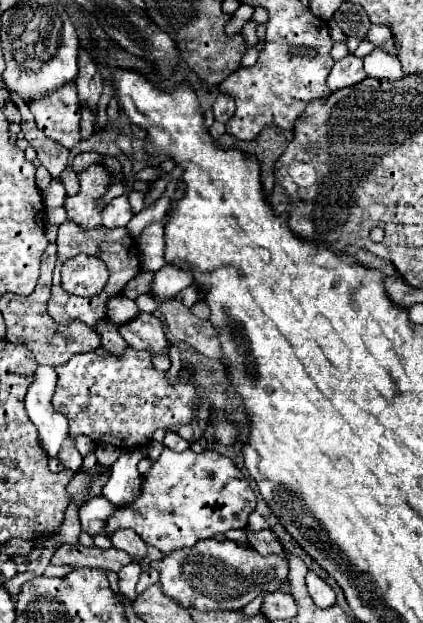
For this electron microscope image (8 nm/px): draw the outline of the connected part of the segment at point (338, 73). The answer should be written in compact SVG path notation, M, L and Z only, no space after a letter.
M348 54L344 60L334 62L334 66L328 74L328 88L332 92L336 92L336 90L352 86L352 84L356 84L364 78L366 78L366 72L362 68L362 58L354 56L354 54Z

